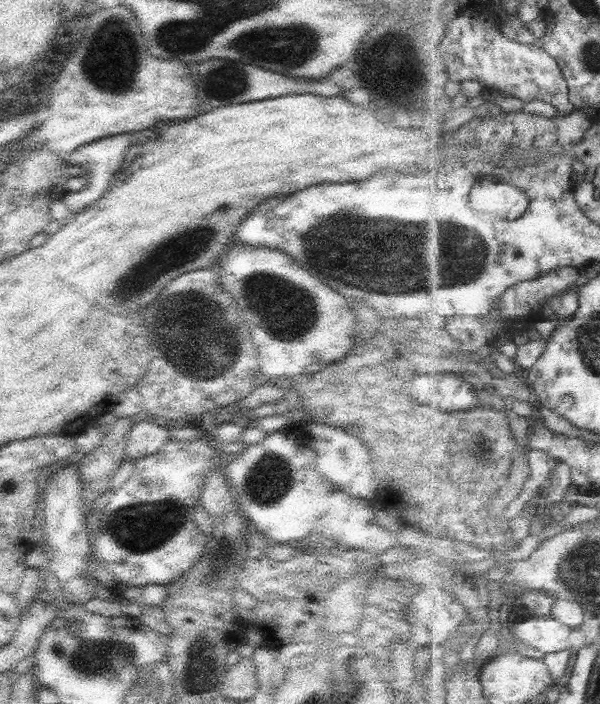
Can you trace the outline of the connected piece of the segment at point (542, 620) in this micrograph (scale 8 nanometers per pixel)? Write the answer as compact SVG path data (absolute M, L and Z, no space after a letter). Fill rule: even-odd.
M530 617L517 622L513 628L520 641L548 654L570 648L574 630L564 622L548 617Z

